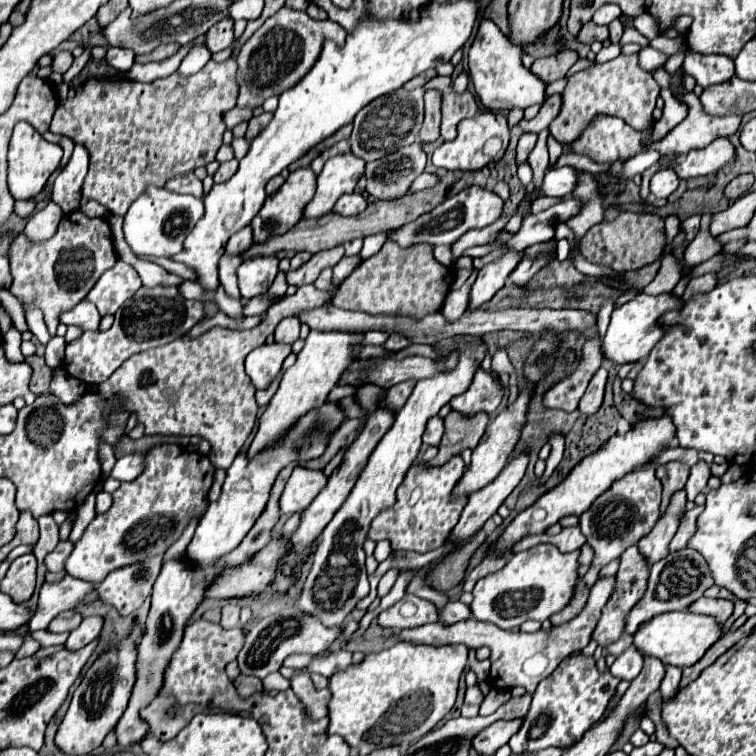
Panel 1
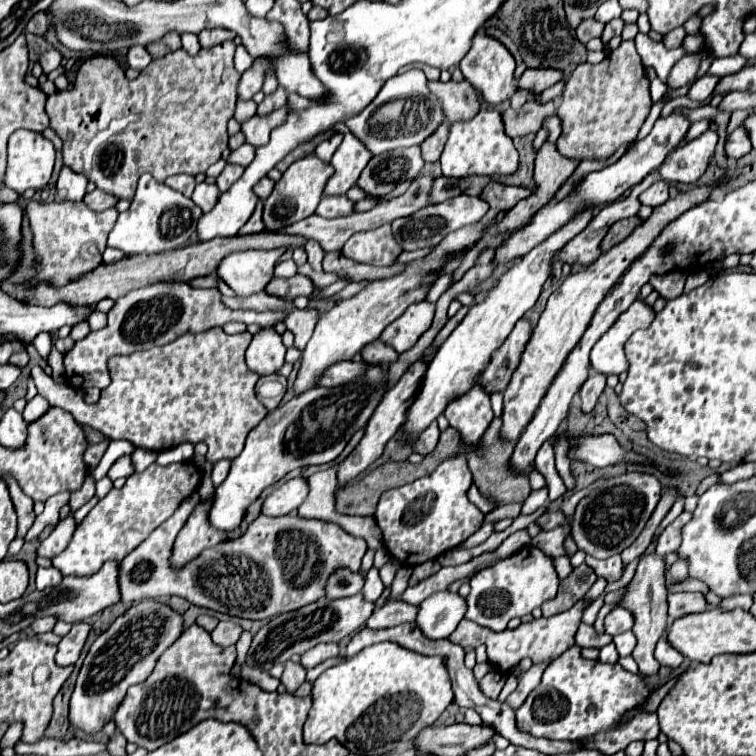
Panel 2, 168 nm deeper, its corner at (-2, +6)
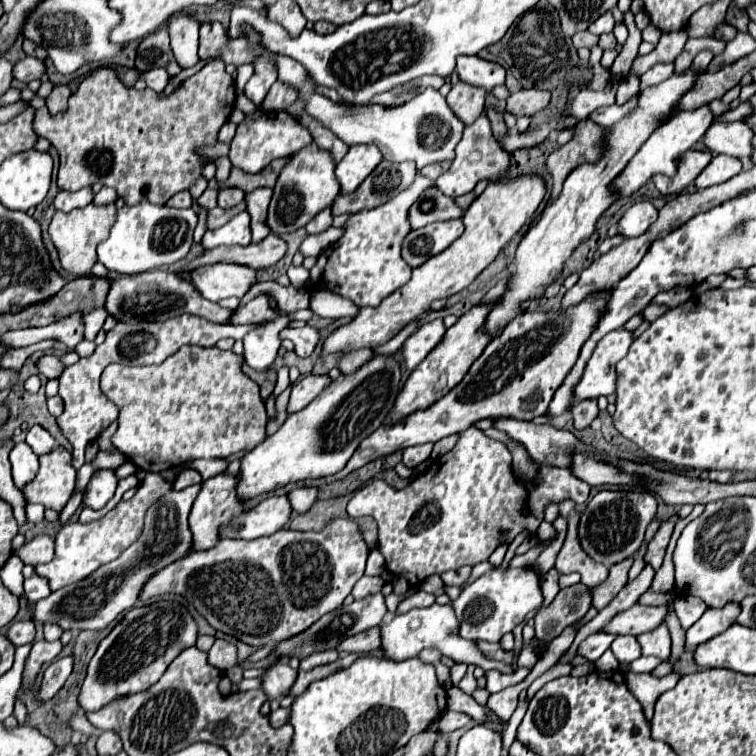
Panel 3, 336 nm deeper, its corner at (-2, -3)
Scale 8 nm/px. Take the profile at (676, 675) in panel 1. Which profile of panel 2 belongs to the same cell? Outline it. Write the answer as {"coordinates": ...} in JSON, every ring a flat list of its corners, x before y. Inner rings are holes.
{"coordinates":[[666,634,658,640,658,644,656,644,656,648,654,648,654,658,656,658,660,664,670,666,670,668,680,666,682,660,684,660,684,656,666,640]]}

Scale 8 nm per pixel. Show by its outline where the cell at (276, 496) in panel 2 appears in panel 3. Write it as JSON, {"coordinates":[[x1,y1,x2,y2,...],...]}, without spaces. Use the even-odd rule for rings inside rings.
{"coordinates":[[286,495,282,497,268,497,252,511,236,517,230,525,222,527,222,539,226,537,242,537,242,539,256,539,264,535,272,535,282,529,292,515,292,505]]}

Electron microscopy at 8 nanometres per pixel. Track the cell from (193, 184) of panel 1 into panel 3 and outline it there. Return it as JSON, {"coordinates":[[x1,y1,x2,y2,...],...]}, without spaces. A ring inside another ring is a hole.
{"coordinates":[[180,191,168,199,168,205,174,205,174,207,192,207,192,203,194,203,194,199,192,199,190,191]]}

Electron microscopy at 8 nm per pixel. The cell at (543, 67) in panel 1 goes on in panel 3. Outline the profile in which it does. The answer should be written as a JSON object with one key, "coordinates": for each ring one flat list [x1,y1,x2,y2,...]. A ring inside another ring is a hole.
{"coordinates":[[520,89,518,93,512,93,508,97,506,111,514,115,534,115,542,109,546,109,550,103,550,91,540,89]]}

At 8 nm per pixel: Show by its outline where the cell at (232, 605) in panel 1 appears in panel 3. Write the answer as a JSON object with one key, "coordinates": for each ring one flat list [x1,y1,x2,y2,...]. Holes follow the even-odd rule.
{"coordinates":[[216,639,212,649,208,651,208,661,218,665,218,669,232,669,238,663,238,649,234,643,226,641,226,639]]}

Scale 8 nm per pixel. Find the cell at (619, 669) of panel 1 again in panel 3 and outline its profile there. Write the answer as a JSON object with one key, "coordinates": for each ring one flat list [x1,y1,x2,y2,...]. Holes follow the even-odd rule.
{"coordinates":[[620,635,614,639,612,643,612,653,616,655,616,659,620,663,630,663,634,659,640,657,640,645,638,645,638,639,636,637,630,637,630,635]]}

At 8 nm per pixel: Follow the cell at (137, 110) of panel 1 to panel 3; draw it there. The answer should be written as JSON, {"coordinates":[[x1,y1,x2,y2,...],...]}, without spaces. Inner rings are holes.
{"coordinates":[[220,59,208,61,198,73,178,83,170,95,154,93,152,89,136,91,126,87,114,69,100,67,84,77,78,91,70,95,68,109,64,113,50,115,46,107,38,109,34,117,34,131,48,139,60,155,60,189,78,191,86,185,92,187,94,183,102,183,104,187,116,189,126,205,136,205,142,199,164,205,174,193,190,189,198,179,202,179,204,157,196,151,218,143,218,131,228,121,234,109,234,101,234,77,226,73,226,65]]}

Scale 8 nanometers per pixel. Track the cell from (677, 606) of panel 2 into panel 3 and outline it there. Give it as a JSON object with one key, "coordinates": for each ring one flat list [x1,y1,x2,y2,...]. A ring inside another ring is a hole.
{"coordinates":[[636,603,634,607,618,613,604,631,618,635,640,635,656,629,666,621,668,607,646,607]]}

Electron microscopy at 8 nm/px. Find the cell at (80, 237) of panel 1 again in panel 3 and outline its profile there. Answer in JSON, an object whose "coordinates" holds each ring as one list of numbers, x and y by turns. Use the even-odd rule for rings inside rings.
{"coordinates":[[90,203,86,207,72,209,70,213,56,211,52,221,50,221,48,233,50,233,50,239,56,247,56,251,58,251,62,269,72,273,72,275,88,275,92,271,94,263,98,261,96,247,108,237,114,221,116,221,116,205,114,203,102,205,102,207,96,207]]}

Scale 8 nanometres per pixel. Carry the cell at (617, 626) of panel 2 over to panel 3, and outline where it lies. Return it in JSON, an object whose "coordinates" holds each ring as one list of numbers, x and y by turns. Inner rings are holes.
{"coordinates":[[598,631,598,633,594,633,594,635,590,635,586,641,582,641,582,645,578,647,578,655,584,655,588,661,596,661,608,647,610,647,610,643,616,639,618,635,614,635,614,633,602,633,602,631]]}

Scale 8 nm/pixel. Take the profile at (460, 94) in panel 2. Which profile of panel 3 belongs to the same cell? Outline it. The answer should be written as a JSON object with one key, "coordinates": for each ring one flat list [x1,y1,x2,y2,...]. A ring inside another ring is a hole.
{"coordinates":[[460,81,450,89,446,99,448,99,448,107,454,111,454,115,464,125,470,125,484,111,484,97,486,97,484,89,478,89,478,87,472,87,472,85]]}

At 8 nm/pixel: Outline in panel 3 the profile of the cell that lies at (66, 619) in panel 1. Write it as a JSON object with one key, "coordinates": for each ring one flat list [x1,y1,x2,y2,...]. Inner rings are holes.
{"coordinates":[[18,621,10,627,8,631,8,639,14,643,14,645,26,645,26,643,32,643,36,637,36,625,34,621]]}

